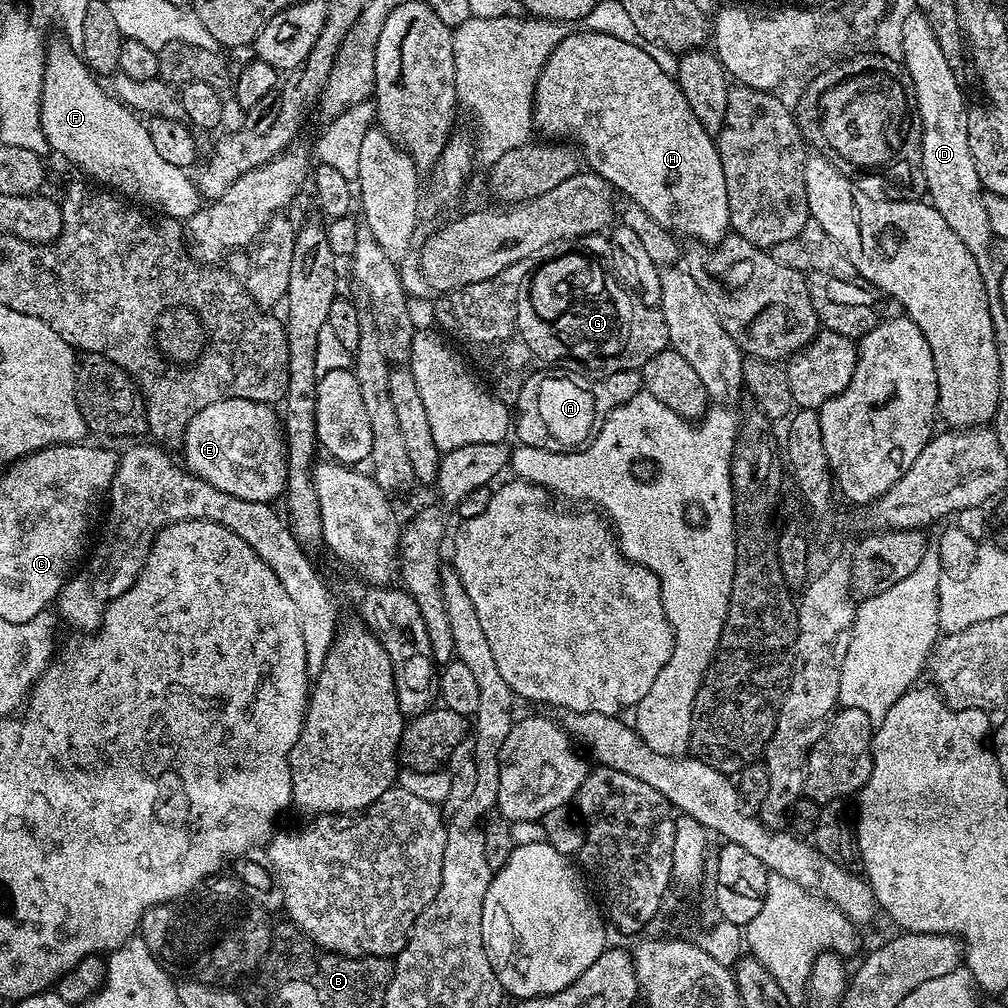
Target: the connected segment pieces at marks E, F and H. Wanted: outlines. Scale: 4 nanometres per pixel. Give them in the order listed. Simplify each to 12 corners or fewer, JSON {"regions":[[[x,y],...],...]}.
{"regions":[[[258,401],[189,421],[182,464],[234,498],[288,483],[281,421]],[[75,47],[47,49],[53,153],[173,221],[202,197]],[[573,31],[532,123],[677,237],[729,231],[713,133],[646,50]]]}

